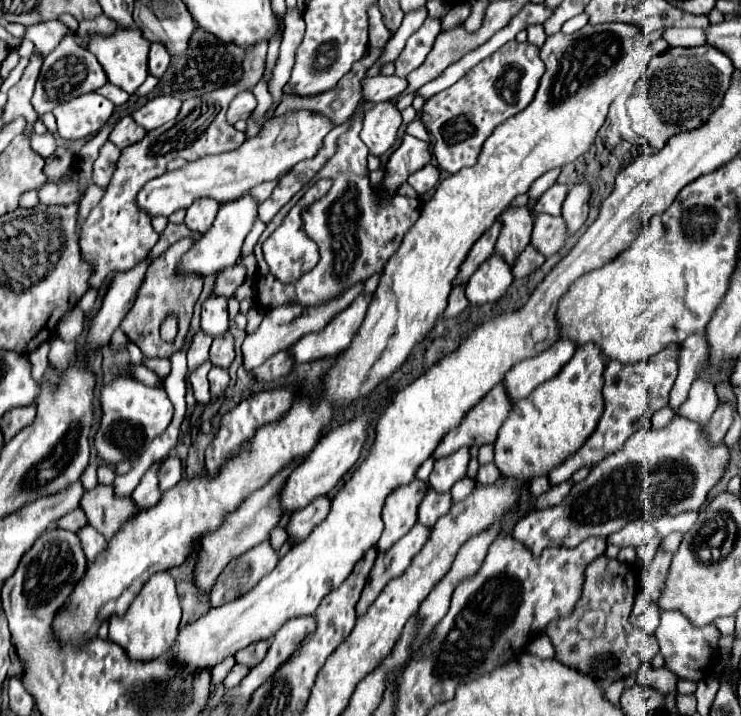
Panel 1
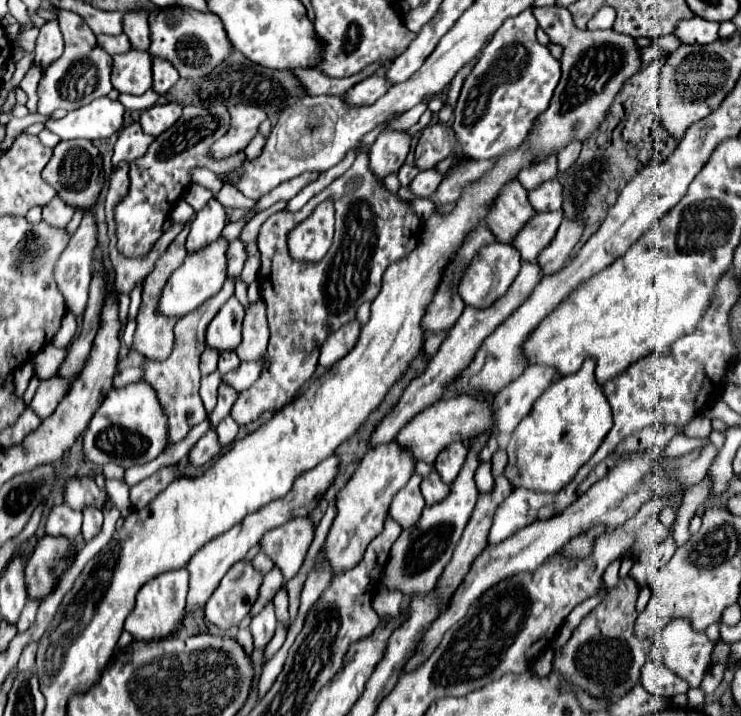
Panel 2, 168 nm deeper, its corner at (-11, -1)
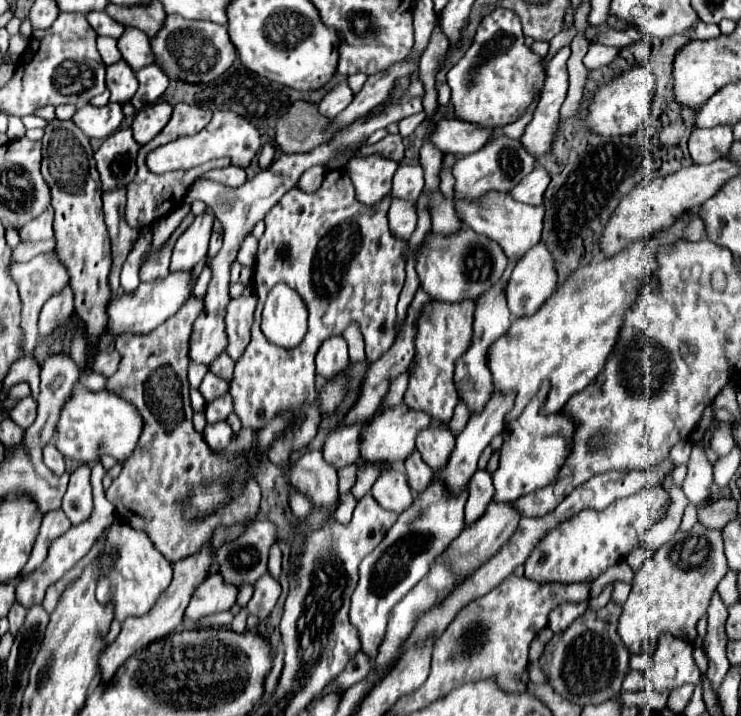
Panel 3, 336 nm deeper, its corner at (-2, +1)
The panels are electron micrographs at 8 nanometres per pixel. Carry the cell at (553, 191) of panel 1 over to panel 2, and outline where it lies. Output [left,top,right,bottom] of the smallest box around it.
[527,179,563,211]

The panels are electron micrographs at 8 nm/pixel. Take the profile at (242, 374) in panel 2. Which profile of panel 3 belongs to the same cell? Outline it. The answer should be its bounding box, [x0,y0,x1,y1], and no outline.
[200,373,230,403]

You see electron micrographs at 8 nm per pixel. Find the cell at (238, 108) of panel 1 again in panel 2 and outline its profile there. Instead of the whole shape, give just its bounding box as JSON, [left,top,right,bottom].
[209,105,267,161]

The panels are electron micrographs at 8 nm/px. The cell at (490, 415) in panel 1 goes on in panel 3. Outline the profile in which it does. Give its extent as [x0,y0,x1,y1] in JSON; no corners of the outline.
[362,403,436,463]

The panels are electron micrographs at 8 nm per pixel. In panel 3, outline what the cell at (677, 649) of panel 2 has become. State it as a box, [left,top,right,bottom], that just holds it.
[646,633,700,691]

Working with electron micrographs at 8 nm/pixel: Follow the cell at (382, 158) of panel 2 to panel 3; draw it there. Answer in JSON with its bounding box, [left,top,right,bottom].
[346,153,398,203]

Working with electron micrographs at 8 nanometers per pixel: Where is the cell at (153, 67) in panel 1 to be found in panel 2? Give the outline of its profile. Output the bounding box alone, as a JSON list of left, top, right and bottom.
[151,57,179,95]

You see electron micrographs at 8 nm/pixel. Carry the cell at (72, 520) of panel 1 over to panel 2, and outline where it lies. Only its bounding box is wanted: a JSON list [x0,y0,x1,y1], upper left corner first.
[45,505,83,541]

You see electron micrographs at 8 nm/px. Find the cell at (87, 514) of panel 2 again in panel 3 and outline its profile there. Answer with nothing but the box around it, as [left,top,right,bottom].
[62,467,92,525]

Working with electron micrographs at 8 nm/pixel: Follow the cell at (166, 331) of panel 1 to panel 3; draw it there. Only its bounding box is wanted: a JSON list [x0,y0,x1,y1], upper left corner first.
[106,297,260,563]

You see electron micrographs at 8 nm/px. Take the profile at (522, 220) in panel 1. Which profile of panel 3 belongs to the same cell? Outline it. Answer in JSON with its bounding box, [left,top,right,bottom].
[452,139,534,201]

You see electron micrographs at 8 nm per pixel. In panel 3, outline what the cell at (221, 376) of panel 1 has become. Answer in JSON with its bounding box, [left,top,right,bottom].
[206,395,232,424]

